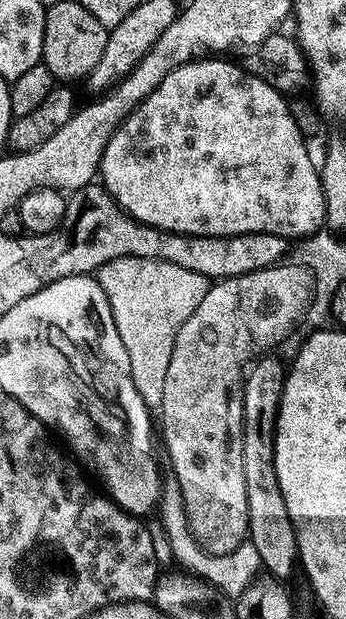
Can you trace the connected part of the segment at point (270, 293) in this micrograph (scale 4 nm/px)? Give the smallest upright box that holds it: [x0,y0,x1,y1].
[158,262,314,556]

